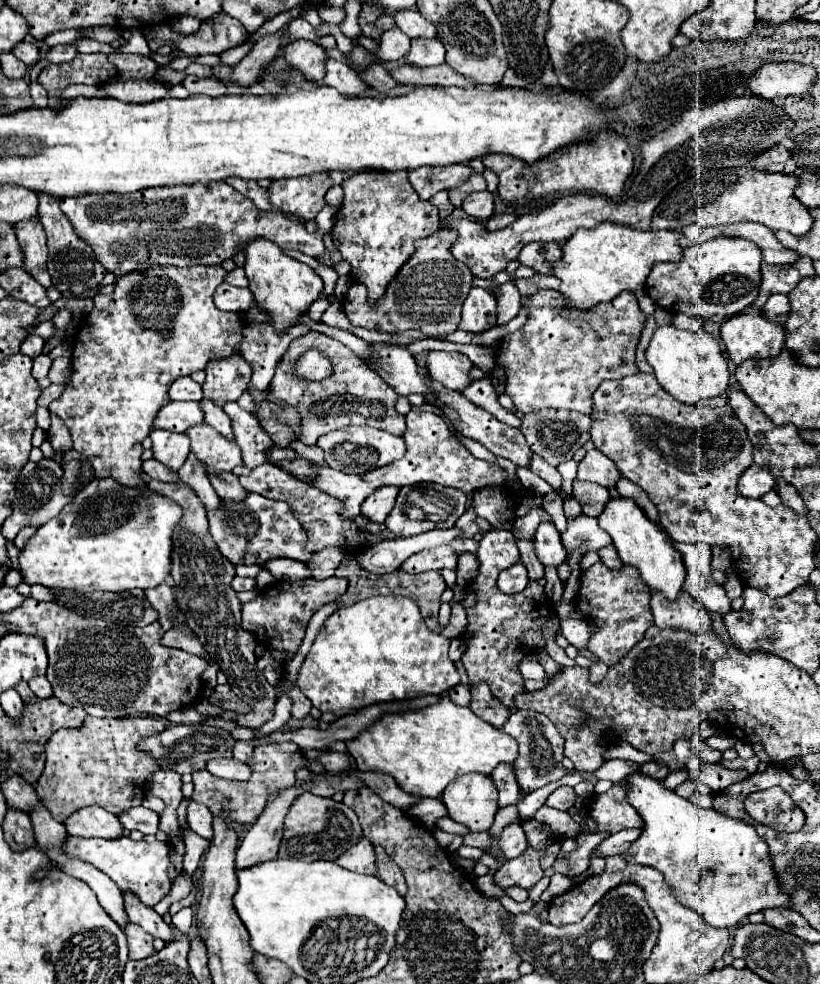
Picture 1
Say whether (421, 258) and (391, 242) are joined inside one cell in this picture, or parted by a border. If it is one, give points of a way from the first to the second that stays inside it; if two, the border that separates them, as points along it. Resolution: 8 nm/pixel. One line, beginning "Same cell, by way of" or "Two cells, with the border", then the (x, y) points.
Two cells, with the border (379, 298), (384, 296), (389, 282), (396, 276), (401, 266), (411, 257), (411, 254), (414, 252), (415, 240), (432, 236), (440, 229)

